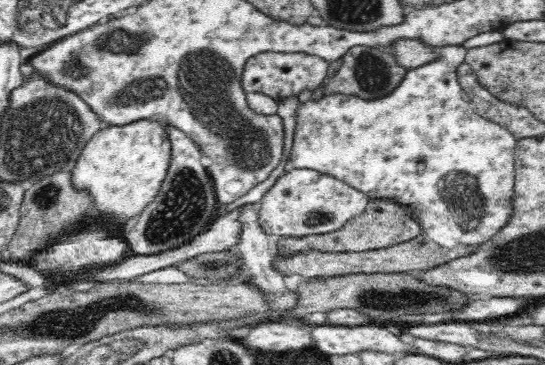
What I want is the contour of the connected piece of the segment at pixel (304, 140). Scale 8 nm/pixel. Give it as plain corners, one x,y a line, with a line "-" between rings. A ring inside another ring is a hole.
448,45
438,48
435,59
410,69
391,93
380,98
364,99
356,95
324,93
320,98
310,97
305,102
300,101
298,108
296,108
296,123
288,166
292,169
312,169
329,174
366,193
372,199
394,199
398,203
406,203
418,217
418,221
422,225
422,234
428,235
438,245
454,249
463,244
474,246
482,244
494,236
497,230
501,229
510,218
511,198
515,182
514,153
517,140
509,130
506,130
506,127
479,115
472,102
466,97
462,85
458,81
458,66
466,63
466,53
467,50
462,45

